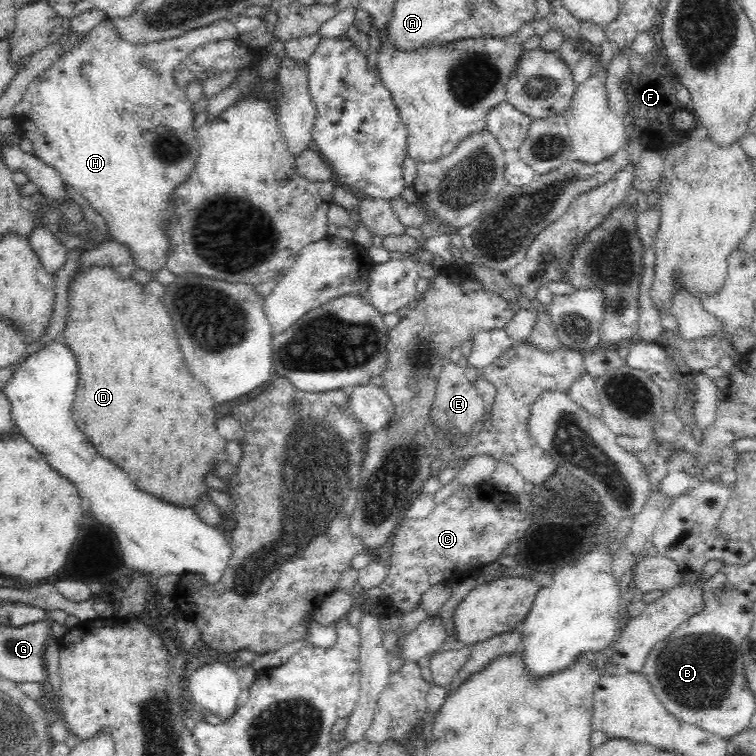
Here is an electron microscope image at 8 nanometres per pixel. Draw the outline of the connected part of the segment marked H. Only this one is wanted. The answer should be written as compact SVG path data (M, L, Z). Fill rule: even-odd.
M109 17L100 20L89 32L76 44L72 46L70 50L66 50L65 53L59 58L58 61L46 67L40 72L32 82L27 86L26 91L23 93L19 102L14 105L14 116L18 118L18 124L21 124L21 130L23 130L24 138L27 138L32 142L35 157L38 157L44 164L56 168L62 180L66 184L70 184L74 190L77 190L87 203L98 213L104 217L106 224L108 225L110 235L112 238L125 244L131 253L133 259L136 261L137 266L142 270L148 272L158 272L160 268L165 266L166 258L168 258L168 237L166 237L166 220L170 220L170 216L174 216L174 211L170 207L170 196L172 196L172 190L182 184L193 169L195 154L198 151L198 132L195 128L195 114L194 102L188 99L186 91L181 86L176 84L174 80L174 71L177 66L195 49L202 47L203 44L209 43L215 40L230 40L236 39L239 36L234 23L229 18L218 19L206 26L198 26L198 28L192 28L192 30L186 30L184 34L176 36L176 38L168 38L168 40L154 40L154 42L146 42L146 44L132 44L127 40L121 38L119 30L115 28L113 22ZM89 65L93 68L95 75L93 77L86 76L83 72L83 66Z

